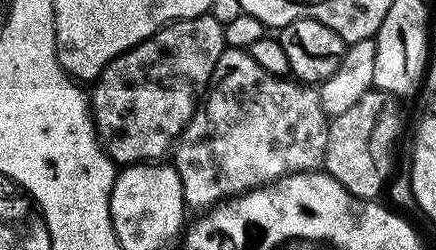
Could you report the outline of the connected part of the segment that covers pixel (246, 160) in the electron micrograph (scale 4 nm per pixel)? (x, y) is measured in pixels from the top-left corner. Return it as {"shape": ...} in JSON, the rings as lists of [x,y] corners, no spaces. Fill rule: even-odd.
{"shape":[[[226,48],[215,66],[211,87],[204,97],[203,107],[200,109],[199,115],[185,127],[185,135],[175,148],[175,157],[177,156],[175,167],[183,182],[183,194],[185,195],[186,205],[190,209],[201,208],[197,210],[209,210],[220,204],[222,200],[236,198],[253,188],[261,188],[264,184],[274,184],[275,181],[282,180],[282,178],[290,176],[293,172],[312,172],[320,169],[325,162],[325,149],[329,147],[330,127],[331,118],[323,110],[320,95],[312,87],[306,86],[301,82],[294,82],[289,78],[267,74],[267,70],[263,70],[263,66],[259,66],[259,62],[255,62],[255,58],[251,58],[246,49]]]}

